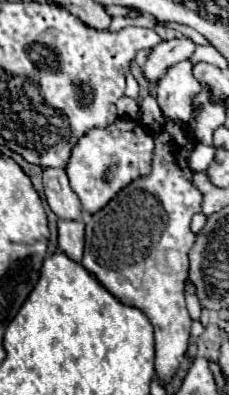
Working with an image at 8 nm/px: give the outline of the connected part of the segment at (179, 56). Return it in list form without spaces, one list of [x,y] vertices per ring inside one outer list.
[[[180,38],[180,40],[164,40],[164,44],[158,44],[150,50],[148,58],[146,58],[146,64],[144,64],[144,78],[152,84],[156,84],[164,72],[182,62],[182,60],[188,60],[188,56],[192,56],[196,44],[188,38]]]

